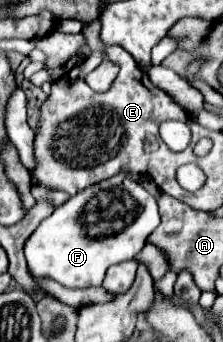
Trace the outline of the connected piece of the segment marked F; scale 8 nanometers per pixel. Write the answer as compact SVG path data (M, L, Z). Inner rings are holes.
M114 176L110 180L104 180L102 184L96 184L94 188L86 188L86 192L78 192L72 196L66 204L58 206L52 216L42 220L42 224L36 228L36 232L26 240L24 252L28 260L28 270L34 276L48 276L56 282L60 282L66 288L88 288L88 286L100 286L104 280L106 270L112 264L120 264L126 260L132 260L146 244L148 236L158 228L160 214L158 204L152 194L148 194L138 182L130 180L128 176ZM102 188L122 188L126 190L136 202L138 202L138 216L134 218L134 224L128 224L122 228L122 232L116 232L112 236L104 238L92 238L86 232L86 222L82 220L82 214L86 210L86 204L90 198L96 196Z

